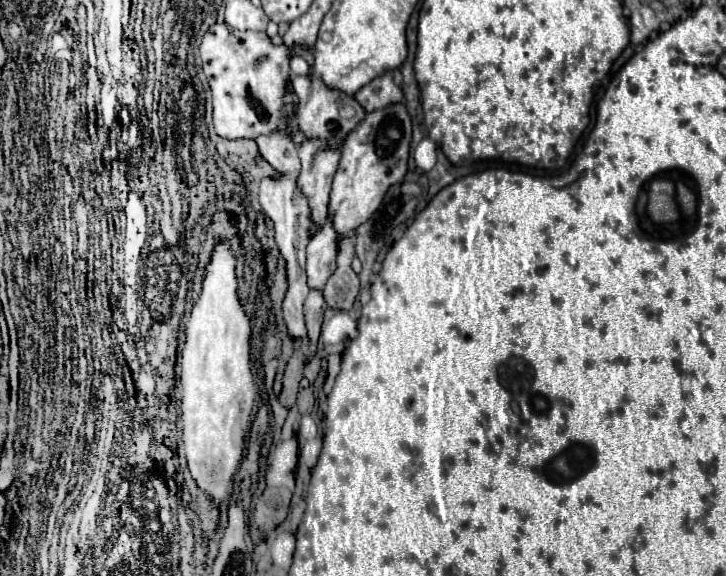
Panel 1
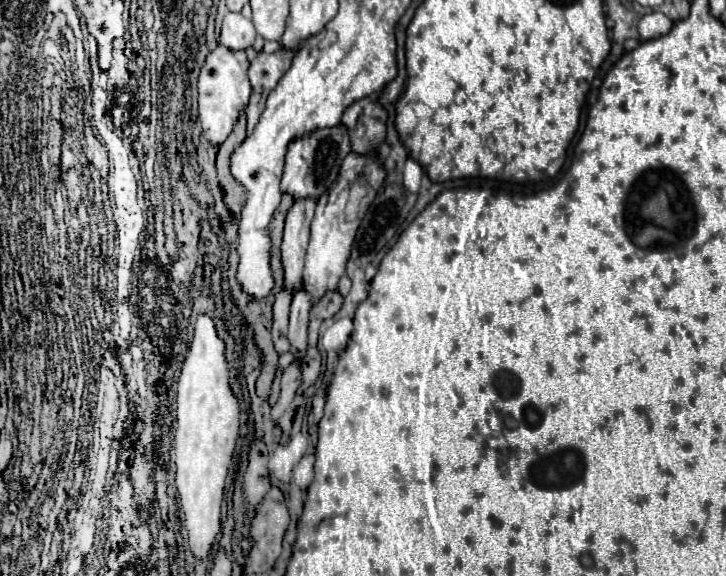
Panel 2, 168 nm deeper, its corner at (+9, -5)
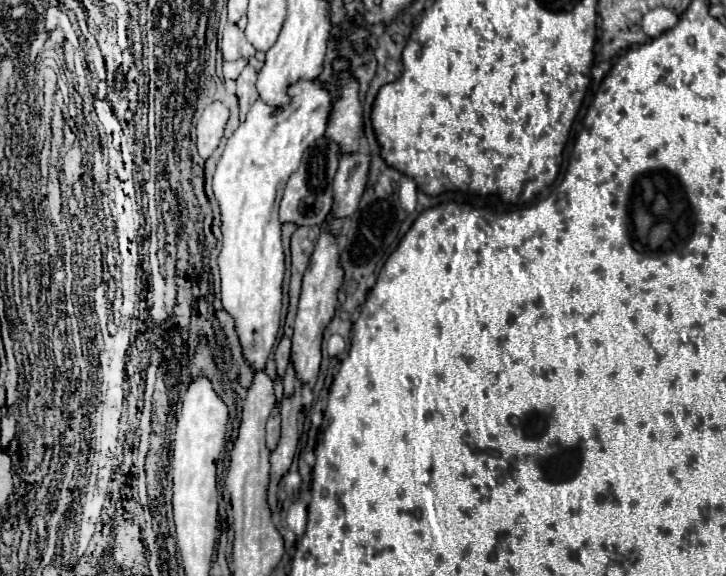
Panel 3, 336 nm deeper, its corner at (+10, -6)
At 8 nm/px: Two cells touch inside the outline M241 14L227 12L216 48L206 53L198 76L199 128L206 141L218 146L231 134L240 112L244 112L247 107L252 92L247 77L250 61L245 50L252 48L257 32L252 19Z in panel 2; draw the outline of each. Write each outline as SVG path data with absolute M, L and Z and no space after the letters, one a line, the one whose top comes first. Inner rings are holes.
M227 12L223 18L221 35L217 42L233 51L252 48L257 35L252 19L245 18L241 14L240 12Z
M216 44L216 48L206 53L200 75L198 76L199 128L205 140L213 145L221 145L235 126L240 112L244 112L251 96L247 71L250 61L245 50L233 51Z

